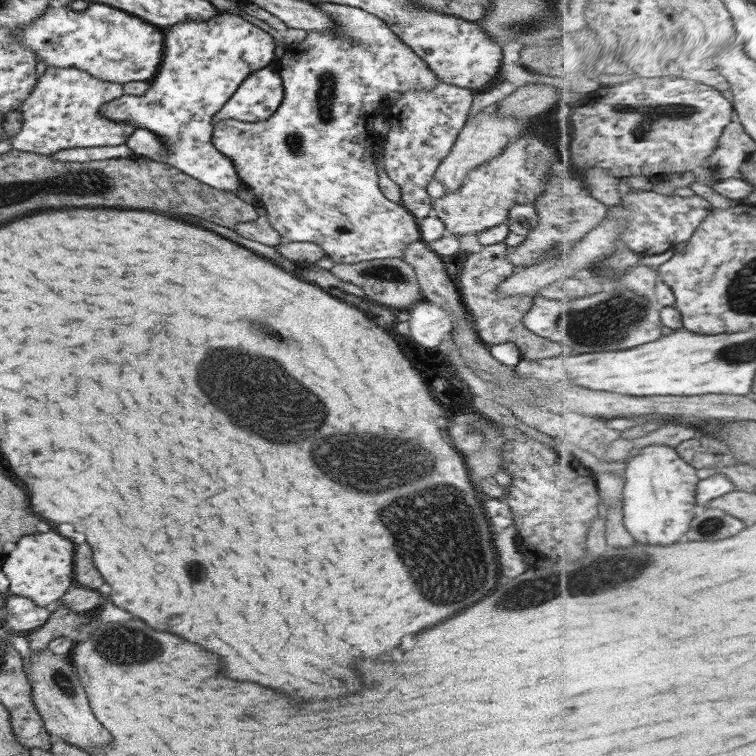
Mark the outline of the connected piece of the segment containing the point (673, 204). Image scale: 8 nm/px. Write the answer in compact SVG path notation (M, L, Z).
M640 191L622 198L622 203L610 209L610 218L625 218L630 220L630 226L624 230L623 242L626 243L630 249L641 253L642 256L656 256L656 254L664 254L668 250L673 250L674 246L682 244L682 242L689 242L702 226L708 215L714 210L714 206L708 200L700 198L700 196L688 197L686 196L669 196L657 191Z

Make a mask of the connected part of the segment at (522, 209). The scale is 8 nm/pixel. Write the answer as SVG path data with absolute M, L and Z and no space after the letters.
M524 204L514 206L509 210L508 218L505 220L508 226L509 234L504 240L504 244L509 247L520 246L530 232L536 229L538 225L538 215L533 204Z

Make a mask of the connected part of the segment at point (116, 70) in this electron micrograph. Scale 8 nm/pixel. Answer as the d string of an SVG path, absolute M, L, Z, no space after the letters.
M94 3L82 11L48 6L31 25L18 29L15 38L40 56L47 67L78 68L98 80L118 84L151 81L164 50L161 28L116 7Z

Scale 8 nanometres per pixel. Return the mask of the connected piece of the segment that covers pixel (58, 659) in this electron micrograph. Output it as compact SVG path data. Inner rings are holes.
M44 649L44 651L32 652L29 663L30 668L26 674L31 684L31 700L40 713L49 734L60 736L66 743L87 753L92 750L92 742L94 742L94 748L108 746L112 742L112 736L94 718L88 698L86 698L86 692L82 690L78 675L74 672L73 666L66 656Z

